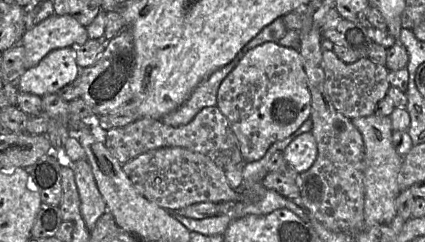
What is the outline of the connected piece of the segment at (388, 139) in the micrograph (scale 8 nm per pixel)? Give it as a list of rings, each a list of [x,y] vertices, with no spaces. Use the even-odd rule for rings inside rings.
[[[370,115],[351,119],[361,133],[365,145],[364,173],[364,223],[376,225],[391,221],[396,215],[396,198],[400,194],[398,174],[403,158],[397,153],[392,142],[392,122],[389,116]]]

